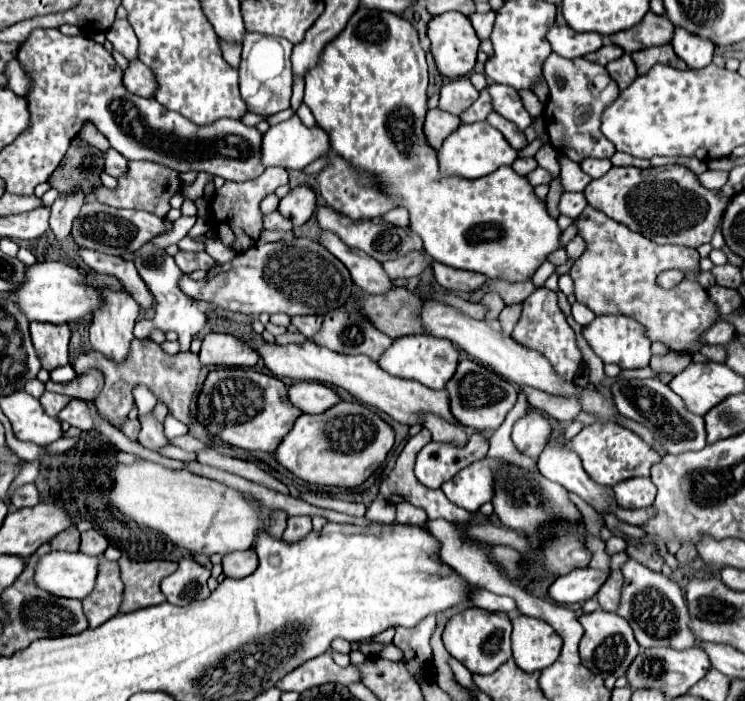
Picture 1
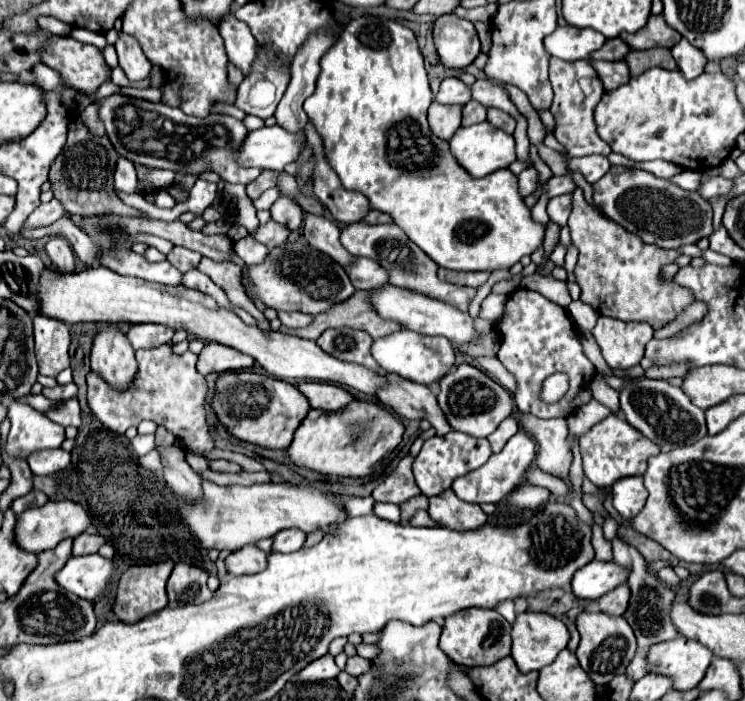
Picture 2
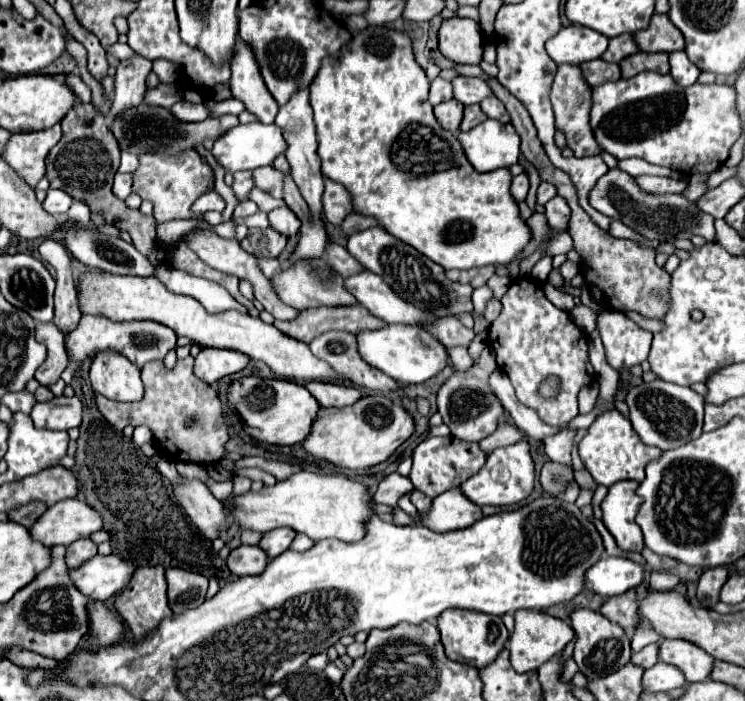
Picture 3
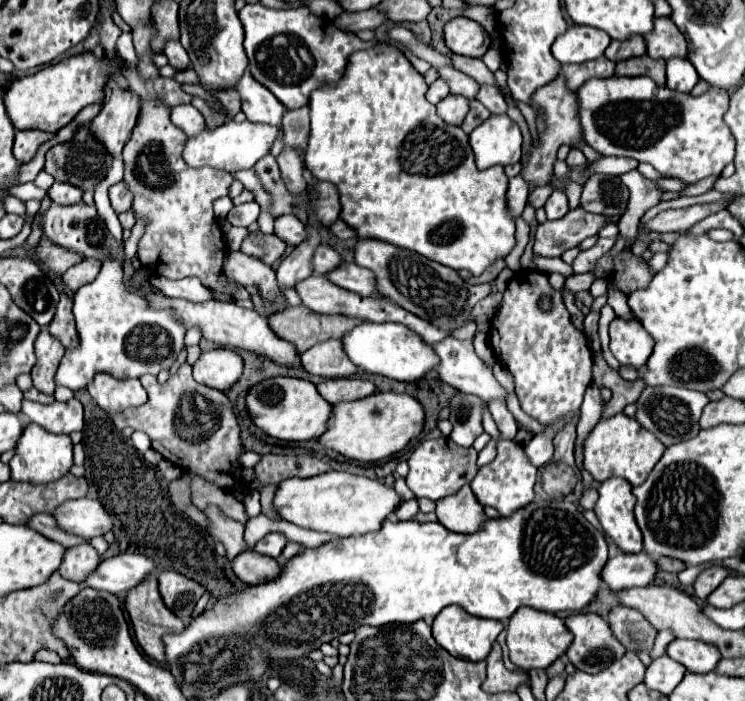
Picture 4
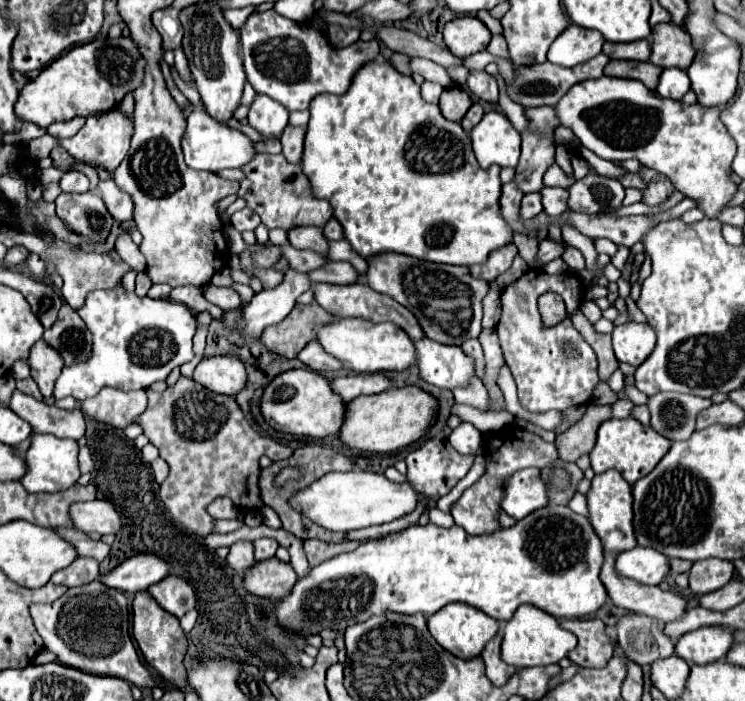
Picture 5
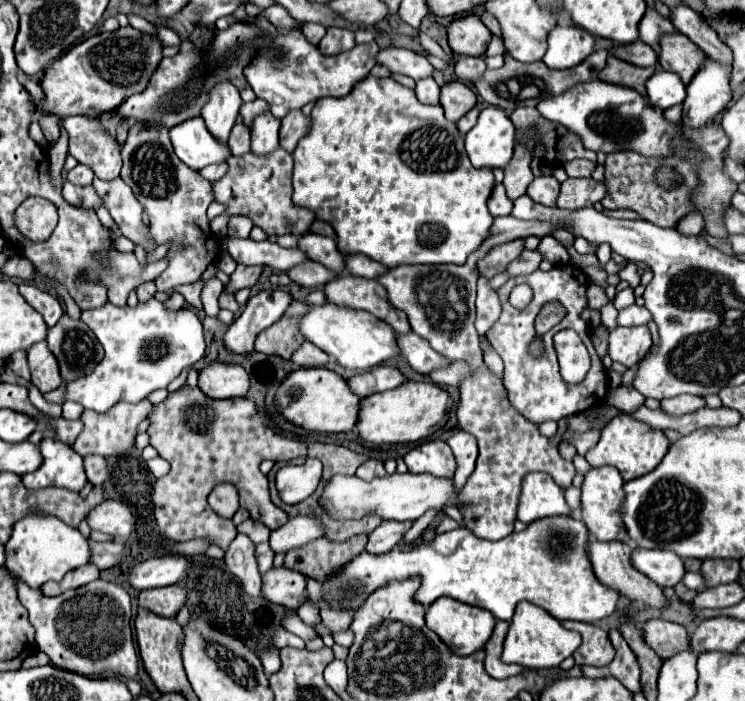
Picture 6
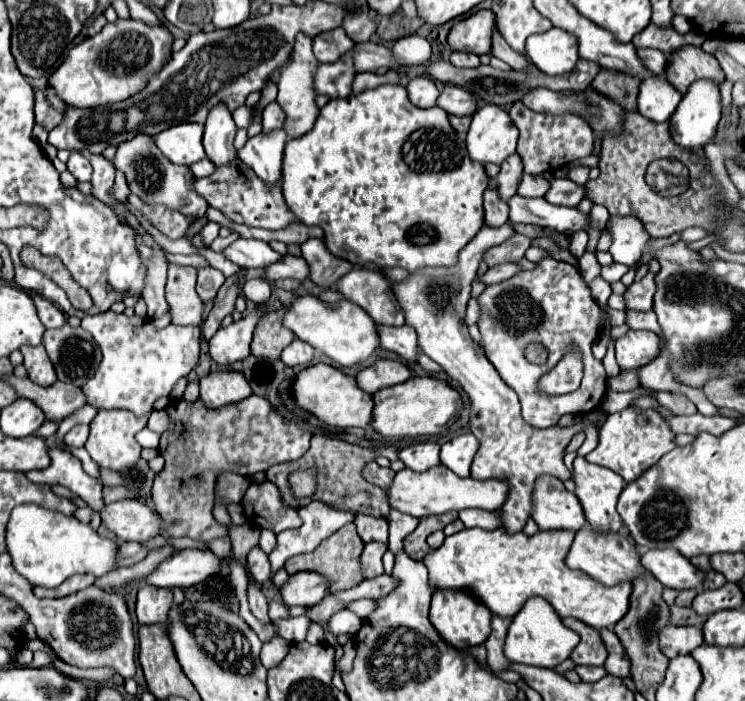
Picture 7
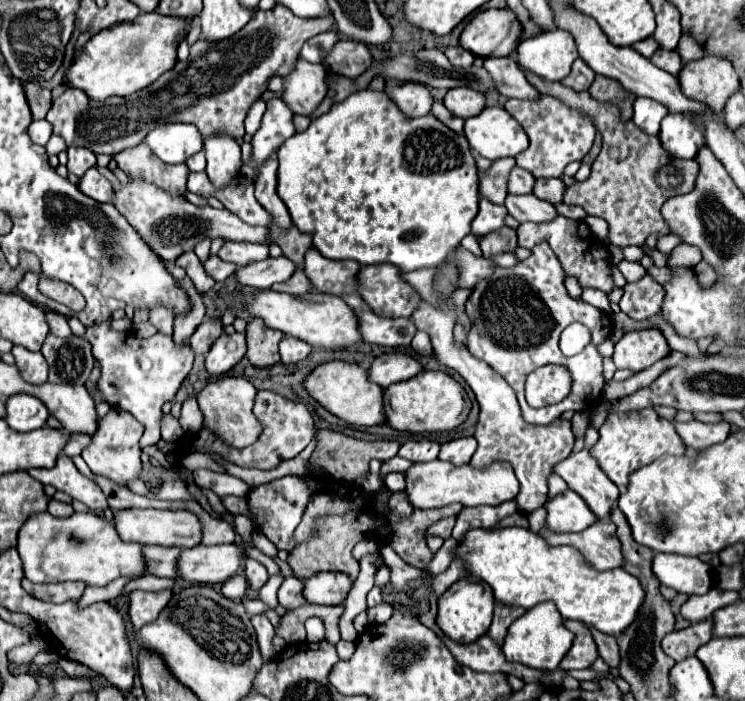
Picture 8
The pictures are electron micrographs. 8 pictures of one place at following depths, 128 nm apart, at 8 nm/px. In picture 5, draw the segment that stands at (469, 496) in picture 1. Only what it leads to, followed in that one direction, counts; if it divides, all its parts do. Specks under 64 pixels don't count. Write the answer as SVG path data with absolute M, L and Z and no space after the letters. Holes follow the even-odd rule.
M476 378L472 382L472 386L468 386L468 388L454 390L454 398L456 398L458 404L468 404L468 406L474 406L474 408L478 408L482 412L488 410L488 392L486 392L480 378ZM524 468L514 472L508 478L508 484L504 484L504 500L500 500L500 508L514 520L520 520L548 504L546 490L540 470Z

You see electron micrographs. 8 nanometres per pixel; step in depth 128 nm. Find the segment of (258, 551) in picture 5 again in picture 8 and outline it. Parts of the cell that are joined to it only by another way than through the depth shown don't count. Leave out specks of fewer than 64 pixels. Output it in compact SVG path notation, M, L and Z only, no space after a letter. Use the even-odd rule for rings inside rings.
M246 558L246 580L250 584L252 590L260 590L264 586L264 582L268 580L268 572L264 568L264 564L252 560L252 558Z

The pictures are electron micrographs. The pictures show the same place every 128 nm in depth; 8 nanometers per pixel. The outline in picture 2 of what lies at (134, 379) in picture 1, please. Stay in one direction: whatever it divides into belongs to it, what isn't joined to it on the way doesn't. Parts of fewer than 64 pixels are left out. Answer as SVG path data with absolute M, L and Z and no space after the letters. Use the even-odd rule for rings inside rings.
M168 344L160 348L150 350L138 350L138 372L136 380L132 382L132 388L128 392L112 392L96 372L88 372L88 406L94 412L94 416L112 432L124 434L128 426L134 426L134 422L140 422L144 418L150 418L162 426L166 426L180 442L182 448L188 452L202 454L206 450L214 448L210 426L206 422L206 410L204 410L204 398L208 392L204 376L196 370L198 356L192 352L184 352L182 356L176 356Z

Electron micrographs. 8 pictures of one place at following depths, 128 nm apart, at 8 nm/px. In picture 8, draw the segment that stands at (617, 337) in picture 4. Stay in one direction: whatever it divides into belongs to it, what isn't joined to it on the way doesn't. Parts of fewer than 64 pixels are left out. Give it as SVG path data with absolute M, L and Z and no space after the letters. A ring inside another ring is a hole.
M656 328L630 330L614 346L614 364L616 368L628 368L632 372L646 370L654 362L662 360L668 354L668 342L664 334Z

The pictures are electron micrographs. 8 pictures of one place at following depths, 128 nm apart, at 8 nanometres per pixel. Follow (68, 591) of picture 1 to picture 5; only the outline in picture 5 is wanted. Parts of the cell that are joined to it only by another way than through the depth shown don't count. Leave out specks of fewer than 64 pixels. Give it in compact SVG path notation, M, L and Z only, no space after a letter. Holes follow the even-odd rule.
M136 554L112 568L108 574L100 576L100 582L120 592L136 594L148 590L164 576L168 576L168 564L162 558L154 554Z

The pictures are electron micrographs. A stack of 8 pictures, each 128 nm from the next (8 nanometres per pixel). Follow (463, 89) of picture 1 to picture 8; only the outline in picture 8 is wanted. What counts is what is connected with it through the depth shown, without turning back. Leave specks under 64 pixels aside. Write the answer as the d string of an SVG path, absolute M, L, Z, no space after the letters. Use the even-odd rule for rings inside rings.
M402 84L398 88L386 90L390 100L398 104L398 108L408 116L408 118L418 118L430 112L434 98L430 94L430 88L424 84Z

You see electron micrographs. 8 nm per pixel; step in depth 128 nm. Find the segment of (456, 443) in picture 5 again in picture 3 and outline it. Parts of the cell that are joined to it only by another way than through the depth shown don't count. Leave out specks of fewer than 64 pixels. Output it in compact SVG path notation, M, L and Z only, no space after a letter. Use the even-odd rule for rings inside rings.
M484 348L478 364L474 364L468 372L454 372L438 390L438 412L444 424L450 428L452 436L468 442L480 442L482 438L490 436L498 420L504 416L504 408L500 408L500 400L492 388L488 388L488 376L496 370L496 360L492 356L492 348Z

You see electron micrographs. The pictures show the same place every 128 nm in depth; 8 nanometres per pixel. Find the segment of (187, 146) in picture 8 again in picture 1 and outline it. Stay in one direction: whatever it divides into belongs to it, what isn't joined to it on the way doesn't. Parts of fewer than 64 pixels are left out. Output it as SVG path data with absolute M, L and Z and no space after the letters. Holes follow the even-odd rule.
M296 114L290 120L272 126L262 140L264 166L302 170L328 152L328 134L318 126L304 126Z

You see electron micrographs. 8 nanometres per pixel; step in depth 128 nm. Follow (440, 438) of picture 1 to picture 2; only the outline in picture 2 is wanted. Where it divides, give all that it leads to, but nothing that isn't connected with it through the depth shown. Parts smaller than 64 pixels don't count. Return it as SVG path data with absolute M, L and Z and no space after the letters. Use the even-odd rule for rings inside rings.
M390 380L388 388L380 390L378 396L380 402L392 406L400 418L428 420L436 434L452 432L452 426L444 420L444 412L440 412L436 396L426 386L408 380Z

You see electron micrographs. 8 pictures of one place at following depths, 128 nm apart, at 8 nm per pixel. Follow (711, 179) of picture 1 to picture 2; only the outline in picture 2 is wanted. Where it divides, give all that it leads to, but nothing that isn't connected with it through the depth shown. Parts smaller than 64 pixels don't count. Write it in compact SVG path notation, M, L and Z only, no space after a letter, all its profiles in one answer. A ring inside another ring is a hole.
M682 170L672 180L674 180L674 184L678 184L684 190L698 190L700 184L702 184L702 174L700 172L692 172L692 170Z

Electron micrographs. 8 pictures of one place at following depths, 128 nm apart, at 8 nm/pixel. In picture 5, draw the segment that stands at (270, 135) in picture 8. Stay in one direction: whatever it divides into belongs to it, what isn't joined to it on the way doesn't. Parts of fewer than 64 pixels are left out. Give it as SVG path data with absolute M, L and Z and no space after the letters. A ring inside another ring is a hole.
M274 10L252 12L240 28L244 70L256 92L270 96L292 110L306 110L316 94L344 94L354 78L354 72L366 62L378 58L378 40L358 40L344 48L332 48L328 38L310 24L288 20Z

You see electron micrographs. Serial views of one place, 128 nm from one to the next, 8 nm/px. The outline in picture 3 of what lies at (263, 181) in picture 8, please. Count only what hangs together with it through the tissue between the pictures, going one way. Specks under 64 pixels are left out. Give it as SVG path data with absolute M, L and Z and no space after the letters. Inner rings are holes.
M238 38L236 44L236 58L232 58L232 96L240 98L246 104L246 110L258 116L258 120L264 124L272 124L278 112L278 104L268 92L260 68L256 64L256 56L252 52L252 46L246 44L242 38Z

